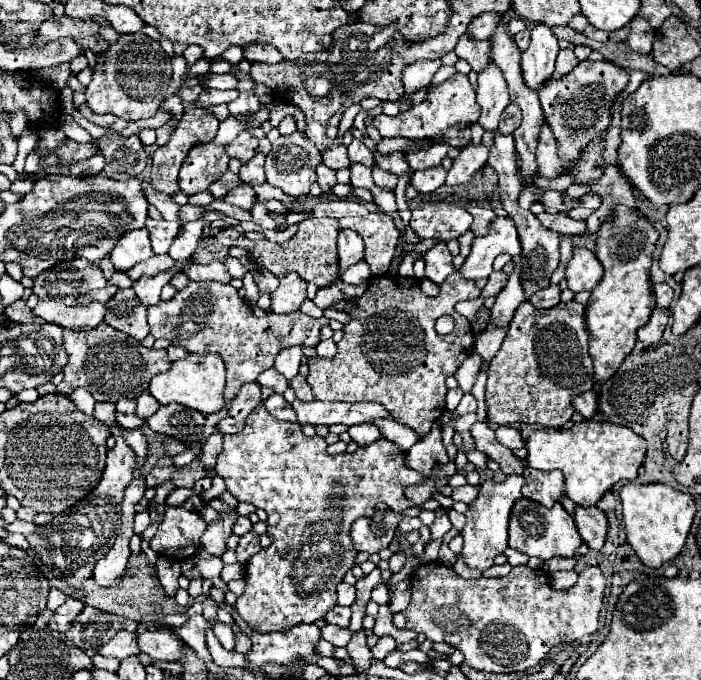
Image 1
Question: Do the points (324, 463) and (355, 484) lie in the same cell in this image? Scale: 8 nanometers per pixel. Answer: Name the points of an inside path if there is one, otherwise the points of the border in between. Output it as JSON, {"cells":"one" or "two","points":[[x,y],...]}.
{"cells":"one","points":[[338,479]]}

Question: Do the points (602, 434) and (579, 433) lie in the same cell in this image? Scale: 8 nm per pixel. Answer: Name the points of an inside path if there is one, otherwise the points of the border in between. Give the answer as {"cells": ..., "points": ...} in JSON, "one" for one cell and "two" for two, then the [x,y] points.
{"cells":"one","points":[[601,441],[588,446]]}

